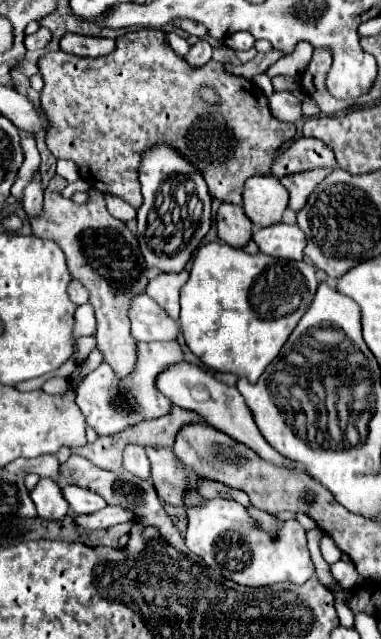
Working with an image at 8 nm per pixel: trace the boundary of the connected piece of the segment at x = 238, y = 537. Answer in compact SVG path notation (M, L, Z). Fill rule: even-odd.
M206 500L206 504L186 508L186 512L186 546L224 578L242 586L270 586L284 580L304 584L314 576L314 564L306 546L306 530L296 520L284 522L280 536L272 538L266 532L260 532L246 508L234 500Z

